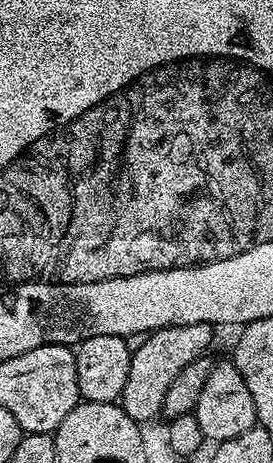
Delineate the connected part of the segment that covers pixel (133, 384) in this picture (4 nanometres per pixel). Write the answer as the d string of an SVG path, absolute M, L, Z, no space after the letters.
M209 323L196 325L172 325L161 327L158 331L151 331L141 340L139 347L133 348L128 369L128 381L124 381L124 389L120 396L120 405L128 417L139 425L146 425L149 419L162 415L164 397L172 381L192 361L203 358L214 339L215 328Z

